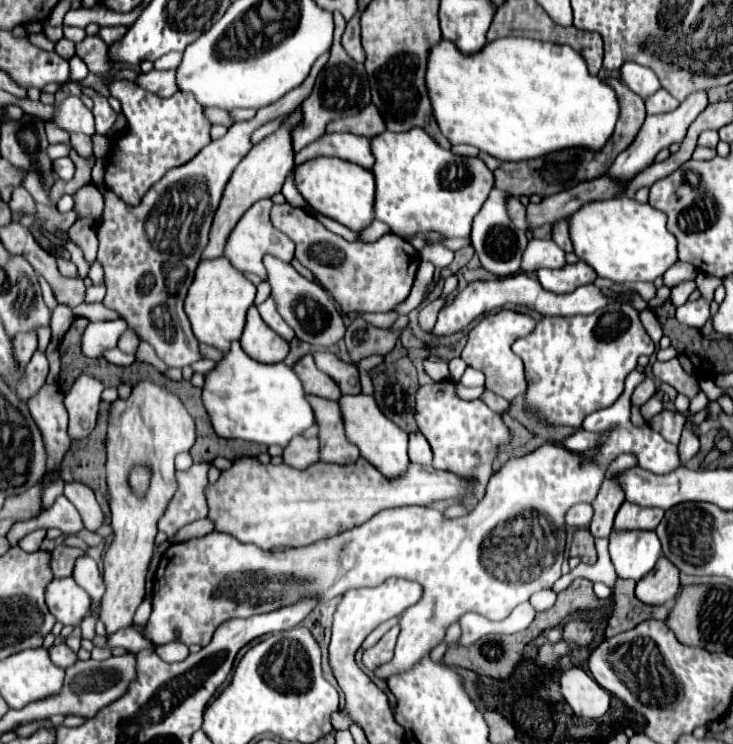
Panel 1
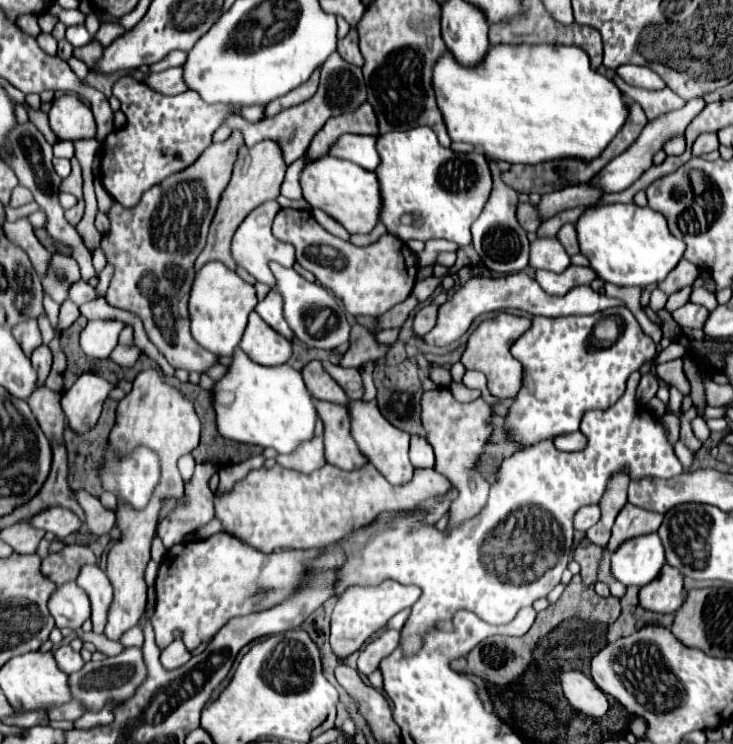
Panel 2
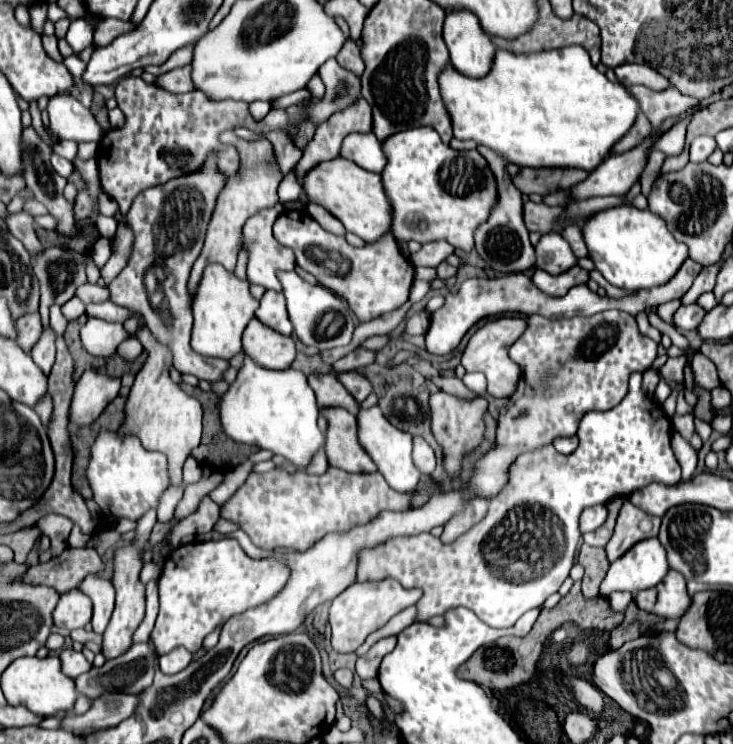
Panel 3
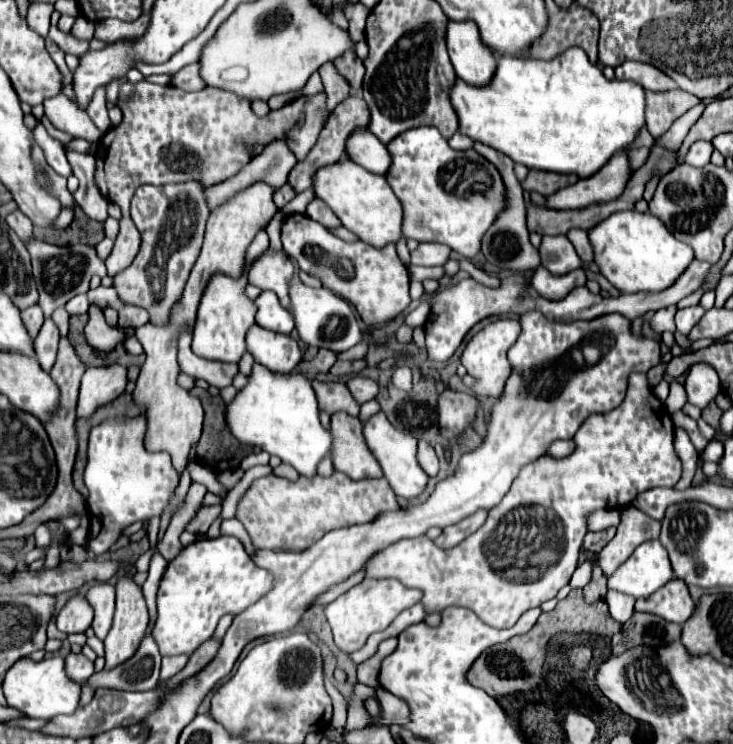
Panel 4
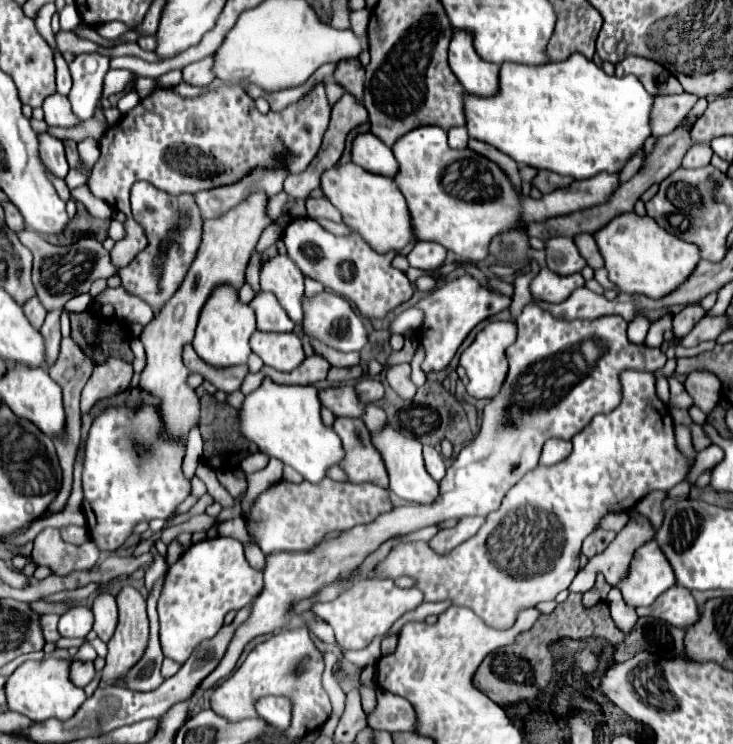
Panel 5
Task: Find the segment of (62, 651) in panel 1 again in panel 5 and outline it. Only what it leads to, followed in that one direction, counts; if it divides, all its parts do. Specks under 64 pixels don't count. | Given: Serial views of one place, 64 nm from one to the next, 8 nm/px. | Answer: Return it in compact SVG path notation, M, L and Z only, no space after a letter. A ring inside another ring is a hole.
M82 660L70 662L70 678L76 686L84 688L94 678L94 662L82 662Z

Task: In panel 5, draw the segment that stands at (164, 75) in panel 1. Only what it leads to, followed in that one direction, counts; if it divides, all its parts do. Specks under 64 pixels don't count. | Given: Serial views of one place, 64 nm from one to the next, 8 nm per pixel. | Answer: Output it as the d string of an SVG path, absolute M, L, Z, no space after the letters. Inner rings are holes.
M212 56L192 62L182 70L182 82L194 88L206 88L212 82Z

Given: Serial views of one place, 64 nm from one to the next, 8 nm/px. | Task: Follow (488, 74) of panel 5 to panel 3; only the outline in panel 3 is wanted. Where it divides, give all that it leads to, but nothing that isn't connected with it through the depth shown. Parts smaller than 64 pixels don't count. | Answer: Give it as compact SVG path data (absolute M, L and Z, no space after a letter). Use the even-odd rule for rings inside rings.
M446 10L444 42L450 50L450 62L454 68L470 78L486 76L496 46L490 36L484 34L480 20L468 10Z

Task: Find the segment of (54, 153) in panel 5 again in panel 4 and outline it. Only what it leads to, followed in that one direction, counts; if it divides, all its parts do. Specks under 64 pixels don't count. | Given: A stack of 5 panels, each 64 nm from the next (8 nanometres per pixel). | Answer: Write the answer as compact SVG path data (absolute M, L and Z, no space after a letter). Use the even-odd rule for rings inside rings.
M38 120L36 128L34 128L32 132L34 132L34 140L36 140L36 142L40 144L40 148L44 150L48 164L50 164L60 176L68 178L68 176L72 174L72 168L70 168L70 164L68 164L68 160L66 160L66 154L64 154L64 150L62 150L62 142L54 140L54 138L46 132L46 128L42 126L40 120Z

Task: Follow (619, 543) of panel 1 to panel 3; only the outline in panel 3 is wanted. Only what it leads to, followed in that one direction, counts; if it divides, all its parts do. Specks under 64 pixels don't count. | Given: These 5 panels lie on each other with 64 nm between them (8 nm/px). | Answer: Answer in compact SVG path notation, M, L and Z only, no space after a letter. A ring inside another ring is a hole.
M640 540L609 566L600 585L600 595L609 596L618 590L636 594L640 590L656 586L666 576L666 572L666 550L660 540Z

